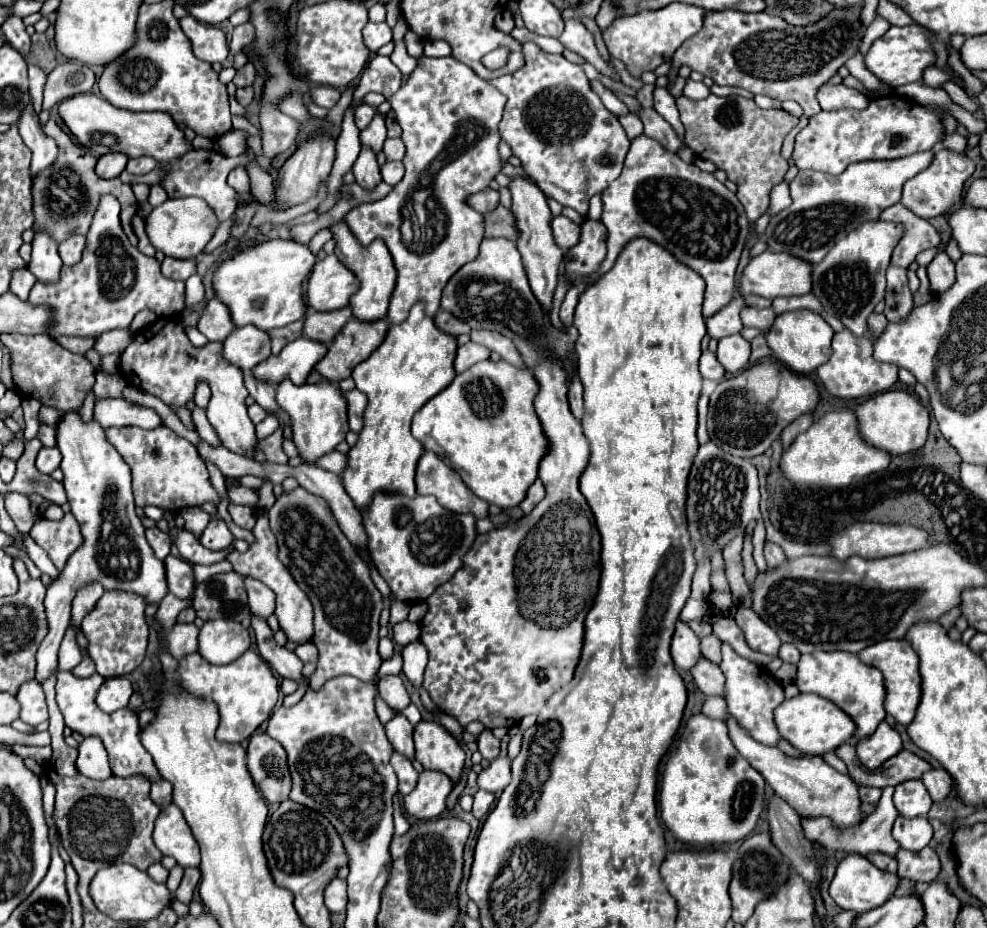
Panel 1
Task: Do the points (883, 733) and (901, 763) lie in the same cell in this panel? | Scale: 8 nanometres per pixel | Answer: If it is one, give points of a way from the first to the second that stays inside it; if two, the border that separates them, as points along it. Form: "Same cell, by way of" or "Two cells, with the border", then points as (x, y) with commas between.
Two cells, with the border (854, 740), (859, 761), (868, 770), (877, 770), (886, 760), (889, 760), (903, 749)

